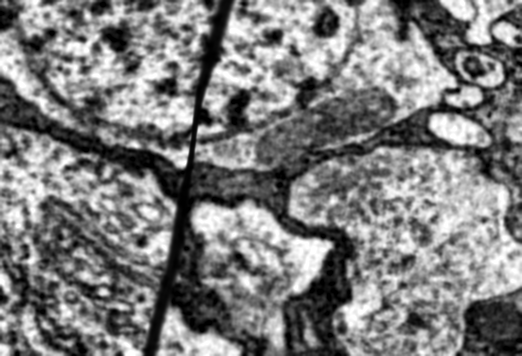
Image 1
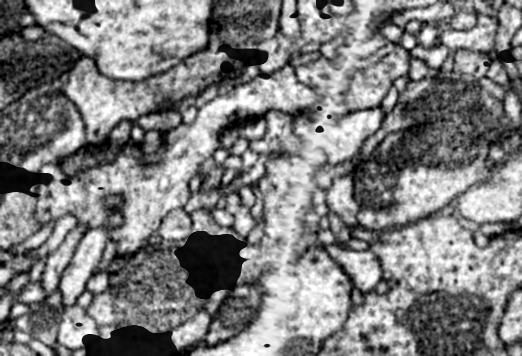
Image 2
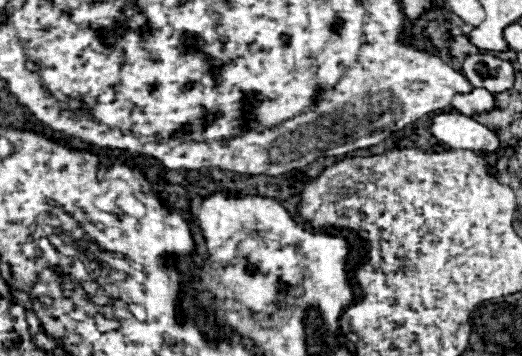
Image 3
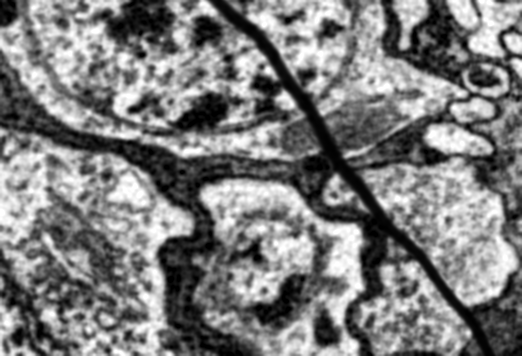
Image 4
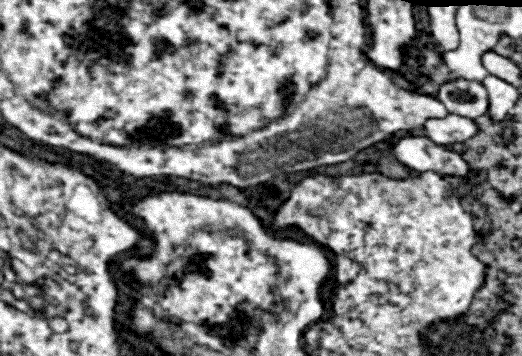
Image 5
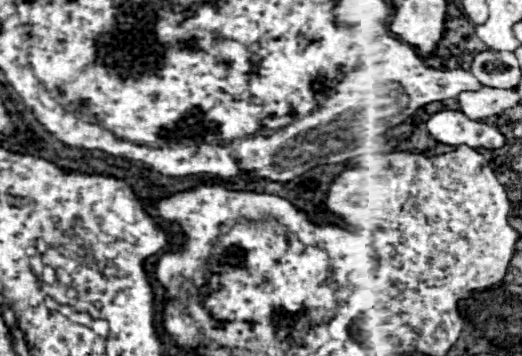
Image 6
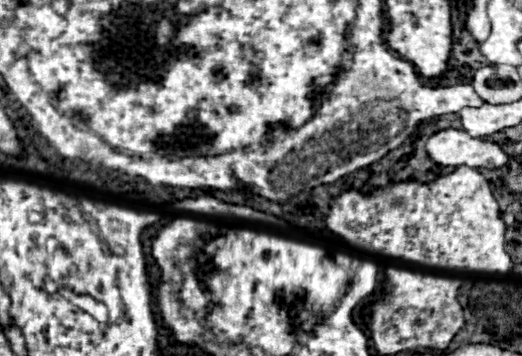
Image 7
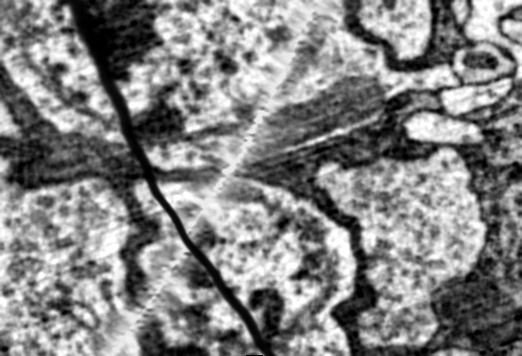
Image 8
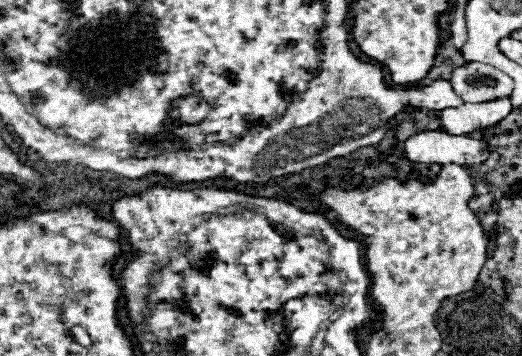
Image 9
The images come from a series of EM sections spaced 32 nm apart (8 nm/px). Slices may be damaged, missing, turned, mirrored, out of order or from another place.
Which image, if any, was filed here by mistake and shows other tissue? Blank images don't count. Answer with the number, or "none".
2

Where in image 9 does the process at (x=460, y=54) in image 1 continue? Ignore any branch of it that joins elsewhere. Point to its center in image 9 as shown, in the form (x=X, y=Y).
(x=477, y=83)

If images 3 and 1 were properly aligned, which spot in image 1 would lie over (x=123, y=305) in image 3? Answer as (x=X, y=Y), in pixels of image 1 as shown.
(x=137, y=309)

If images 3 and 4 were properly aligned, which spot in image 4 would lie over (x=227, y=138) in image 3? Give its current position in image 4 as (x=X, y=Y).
(x=240, y=127)

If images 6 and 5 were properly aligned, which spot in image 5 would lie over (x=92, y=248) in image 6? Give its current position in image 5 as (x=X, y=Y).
(x=52, y=244)

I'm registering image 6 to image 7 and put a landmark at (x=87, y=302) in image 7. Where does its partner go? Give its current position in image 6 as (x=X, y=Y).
(x=87, y=317)

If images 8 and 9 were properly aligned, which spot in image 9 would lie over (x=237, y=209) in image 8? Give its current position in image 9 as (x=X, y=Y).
(x=241, y=230)

